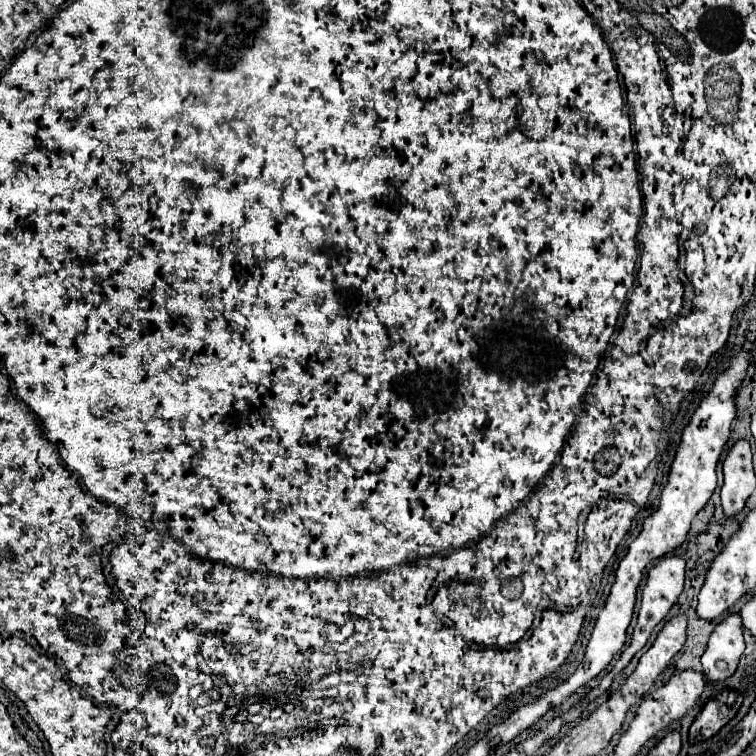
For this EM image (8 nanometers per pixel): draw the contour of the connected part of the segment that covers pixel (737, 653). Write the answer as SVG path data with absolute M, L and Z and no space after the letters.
M730 614L714 628L708 640L708 648L702 654L702 668L706 680L720 682L730 678L738 668L742 652L744 652L742 620L738 614Z

